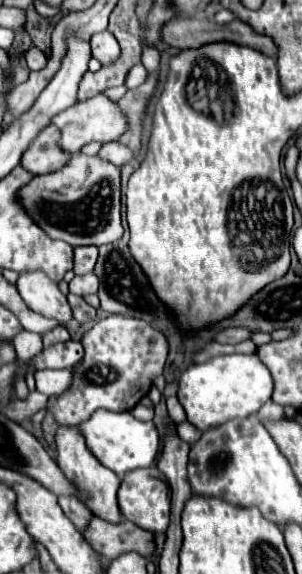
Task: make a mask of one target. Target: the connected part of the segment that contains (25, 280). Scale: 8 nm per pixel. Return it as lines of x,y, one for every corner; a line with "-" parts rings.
42,272
20,274
16,288
30,310
52,318
58,324
72,320
72,310
66,296
60,292
58,284
54,284
48,276
42,276

